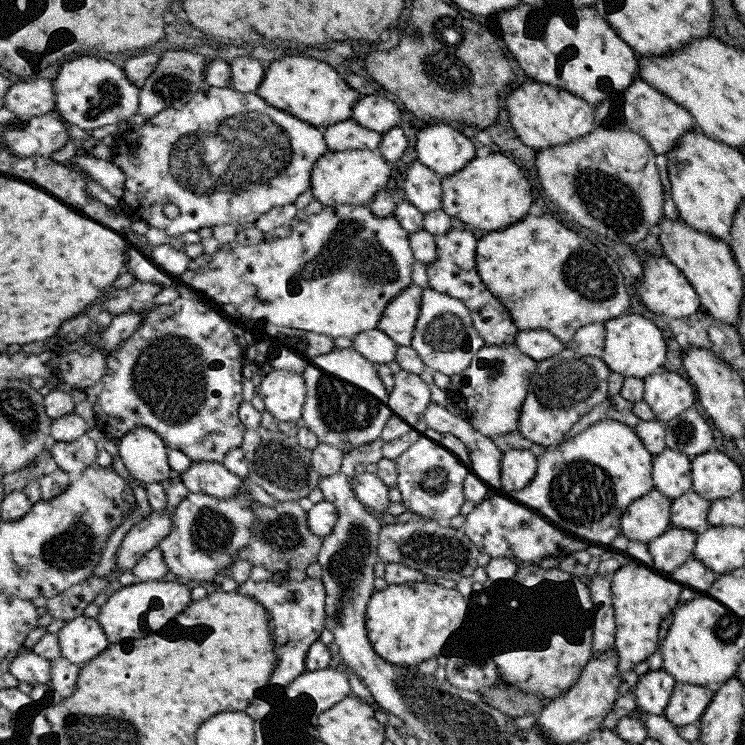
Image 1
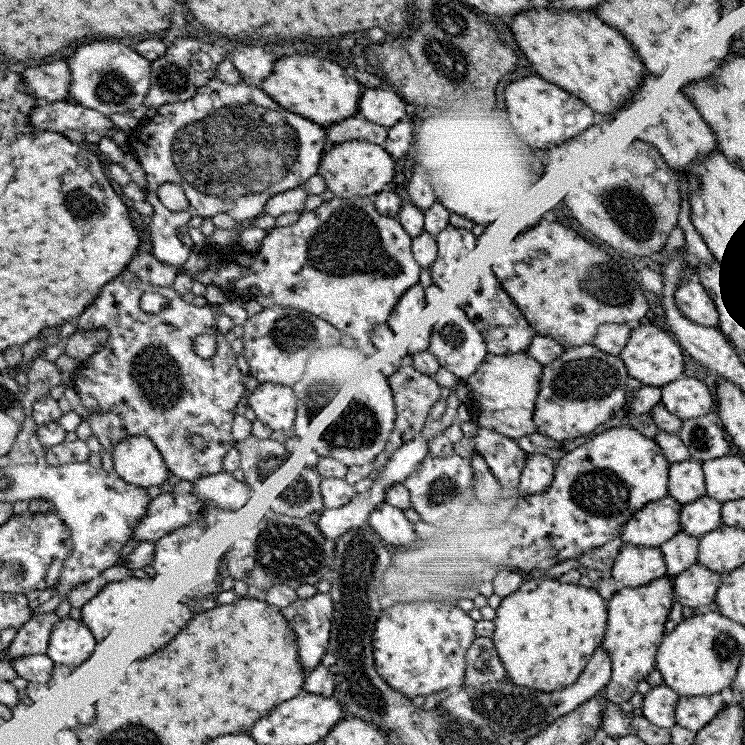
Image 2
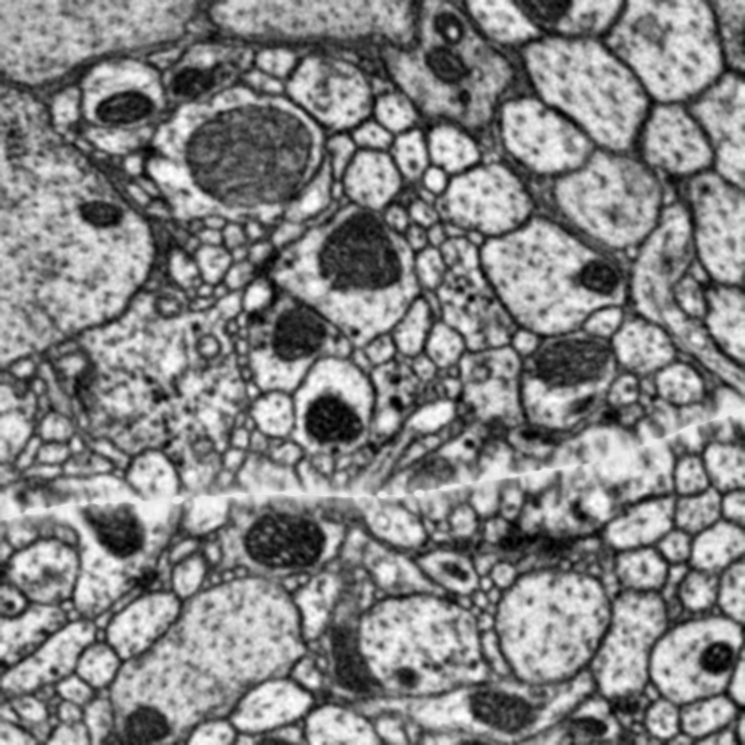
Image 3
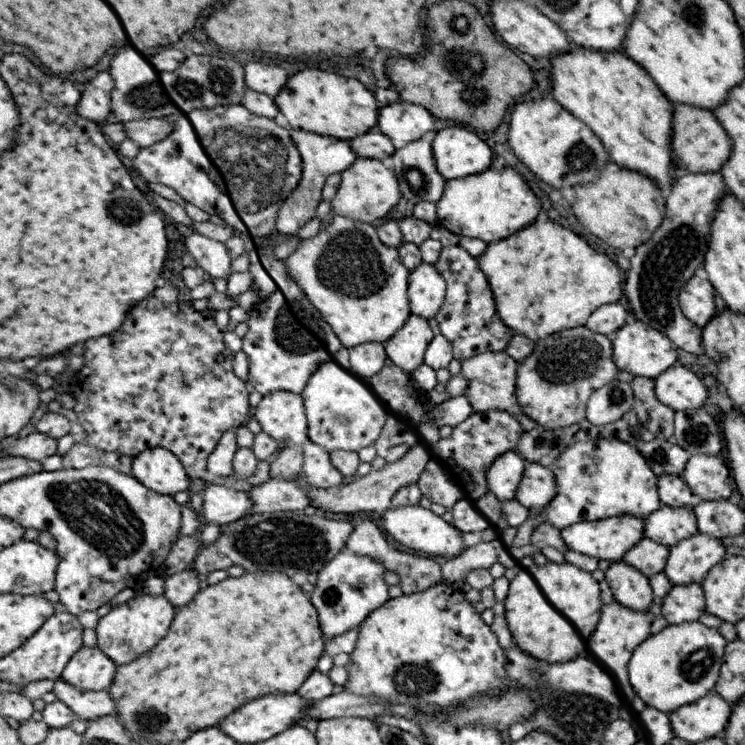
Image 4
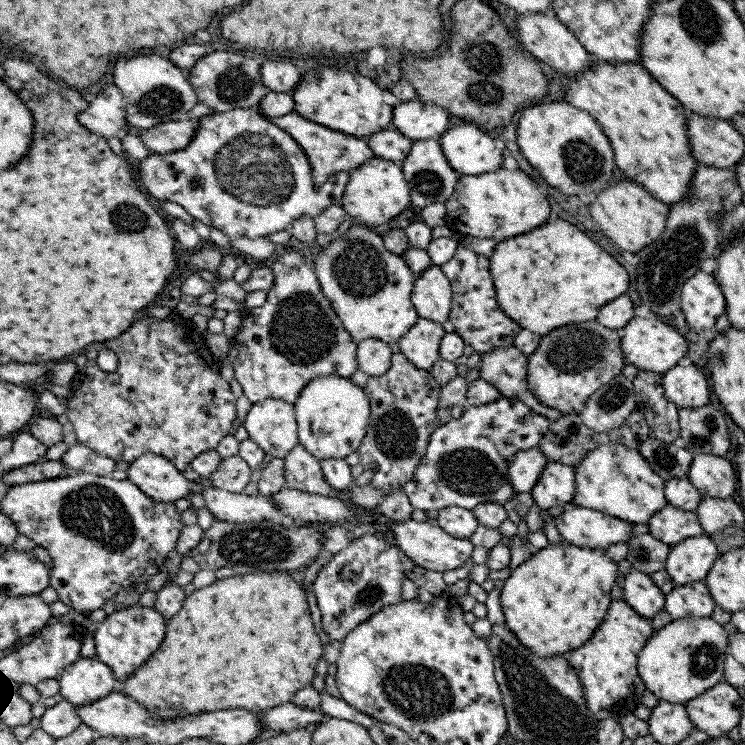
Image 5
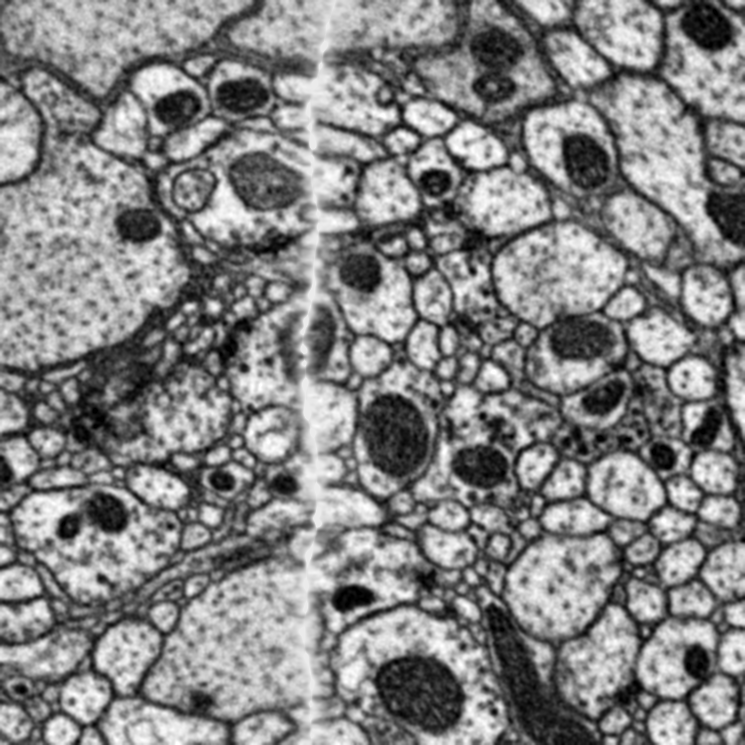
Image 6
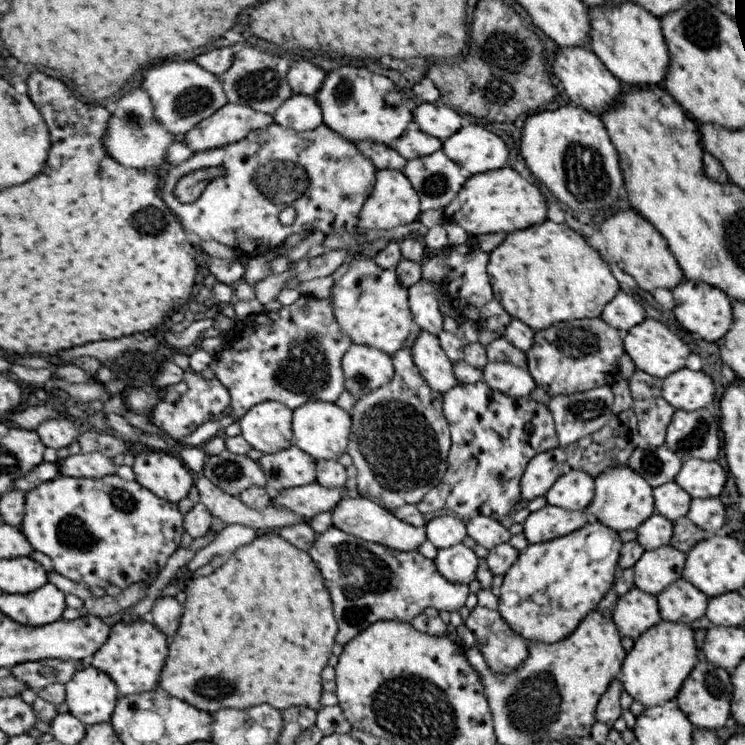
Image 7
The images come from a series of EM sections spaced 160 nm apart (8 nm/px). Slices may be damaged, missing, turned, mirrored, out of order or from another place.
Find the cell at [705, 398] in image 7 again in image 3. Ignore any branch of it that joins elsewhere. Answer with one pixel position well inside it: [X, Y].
[678, 383]

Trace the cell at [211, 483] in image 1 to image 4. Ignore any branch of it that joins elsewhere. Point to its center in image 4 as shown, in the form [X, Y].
[274, 495]

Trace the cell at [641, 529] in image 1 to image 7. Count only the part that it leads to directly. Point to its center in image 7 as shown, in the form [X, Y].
[547, 524]

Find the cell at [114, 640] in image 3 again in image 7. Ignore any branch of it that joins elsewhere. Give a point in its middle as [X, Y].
[136, 654]

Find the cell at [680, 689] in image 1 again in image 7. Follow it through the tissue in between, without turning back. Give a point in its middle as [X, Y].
[706, 695]

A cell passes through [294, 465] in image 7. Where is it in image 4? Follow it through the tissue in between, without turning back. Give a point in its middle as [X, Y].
[315, 467]

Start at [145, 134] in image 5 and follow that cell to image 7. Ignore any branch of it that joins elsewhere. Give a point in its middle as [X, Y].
[230, 124]

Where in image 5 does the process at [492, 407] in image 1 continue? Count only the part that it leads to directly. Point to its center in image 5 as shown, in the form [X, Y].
[505, 368]

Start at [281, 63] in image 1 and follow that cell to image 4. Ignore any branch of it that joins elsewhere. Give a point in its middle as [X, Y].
[314, 101]

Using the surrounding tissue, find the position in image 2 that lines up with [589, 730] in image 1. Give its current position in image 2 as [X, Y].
[590, 740]

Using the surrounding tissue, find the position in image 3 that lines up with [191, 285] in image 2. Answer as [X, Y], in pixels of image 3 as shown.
[203, 290]

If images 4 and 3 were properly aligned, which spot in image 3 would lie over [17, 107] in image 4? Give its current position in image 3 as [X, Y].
[1, 121]

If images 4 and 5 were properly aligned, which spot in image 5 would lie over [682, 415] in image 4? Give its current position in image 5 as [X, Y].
[686, 412]

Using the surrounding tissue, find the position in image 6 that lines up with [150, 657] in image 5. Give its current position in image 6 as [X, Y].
[150, 663]

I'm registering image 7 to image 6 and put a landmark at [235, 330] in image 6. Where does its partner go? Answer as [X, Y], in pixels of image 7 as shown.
[232, 329]

